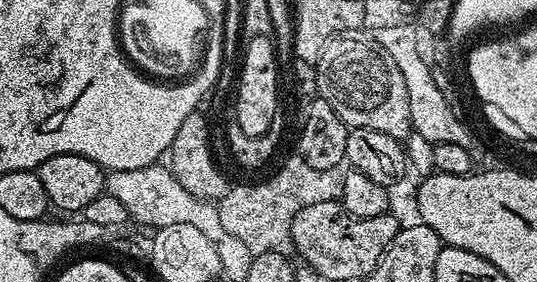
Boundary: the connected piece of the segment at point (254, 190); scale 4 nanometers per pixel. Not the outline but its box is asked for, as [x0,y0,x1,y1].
[218,164,322,255]

